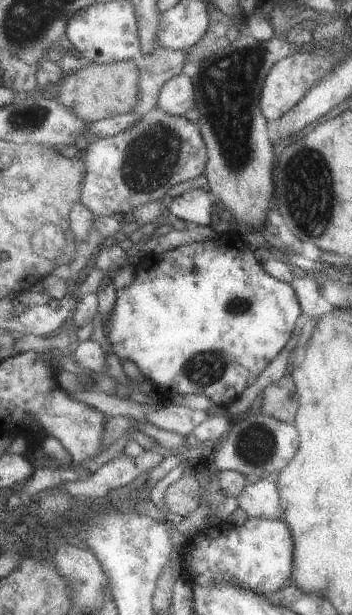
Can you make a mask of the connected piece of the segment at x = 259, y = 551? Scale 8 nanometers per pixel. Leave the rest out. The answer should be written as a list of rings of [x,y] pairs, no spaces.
[[[250,517],[240,526],[206,526],[198,532],[190,562],[182,563],[181,570],[181,576],[193,586],[228,581],[258,595],[272,594],[290,584],[292,537],[280,518]]]

